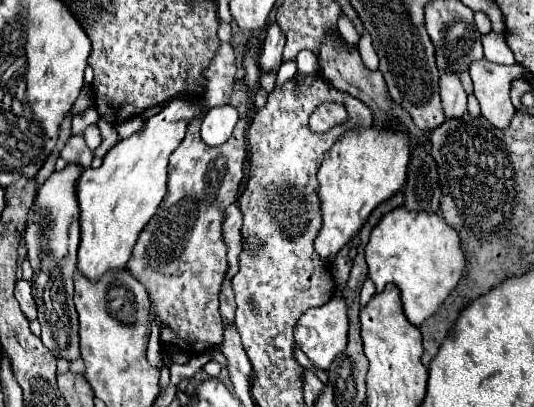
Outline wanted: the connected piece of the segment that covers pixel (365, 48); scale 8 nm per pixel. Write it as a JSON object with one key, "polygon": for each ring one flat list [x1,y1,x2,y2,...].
{"polygon":[[362,34,362,38,357,45,362,61,366,66,366,59,379,59,372,45,372,39,370,34]]}

